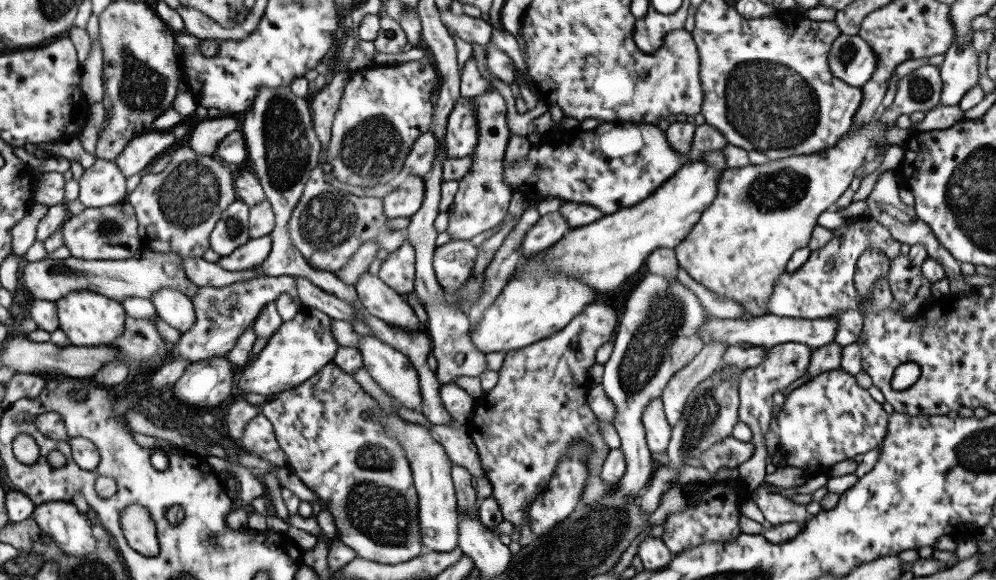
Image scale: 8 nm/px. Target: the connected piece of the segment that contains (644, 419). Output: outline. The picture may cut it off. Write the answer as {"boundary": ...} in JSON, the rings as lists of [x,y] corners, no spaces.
{"boundary":[[[653,398],[645,405],[641,413],[641,422],[650,455],[665,452],[671,428],[665,420],[660,398]]]}

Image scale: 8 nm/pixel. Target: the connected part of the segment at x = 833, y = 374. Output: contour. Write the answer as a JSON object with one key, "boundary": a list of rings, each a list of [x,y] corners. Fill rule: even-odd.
{"boundary":[[[840,368],[809,379],[791,390],[784,399],[777,419],[778,450],[785,460],[785,466],[800,468],[807,476],[830,469],[837,462],[875,450],[886,435],[888,415],[881,408],[881,403],[878,404],[865,389],[857,386],[854,376]]]}

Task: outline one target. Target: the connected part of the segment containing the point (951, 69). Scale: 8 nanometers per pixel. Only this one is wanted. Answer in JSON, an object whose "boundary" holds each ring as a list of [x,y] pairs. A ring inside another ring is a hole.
{"boundary":[[[966,34],[953,38],[943,54],[943,62],[938,66],[942,84],[938,102],[943,106],[955,106],[965,92],[977,84],[977,54],[973,50],[970,36]]]}

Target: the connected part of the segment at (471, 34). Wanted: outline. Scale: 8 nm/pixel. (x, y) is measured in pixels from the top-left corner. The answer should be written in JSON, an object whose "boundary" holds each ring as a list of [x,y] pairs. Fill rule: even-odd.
{"boundary":[[[449,7],[445,10],[438,10],[438,13],[444,27],[447,30],[453,29],[461,40],[470,45],[471,42],[476,42],[482,46],[489,42],[493,25],[481,17],[475,18],[465,14],[457,16],[451,13]]]}

